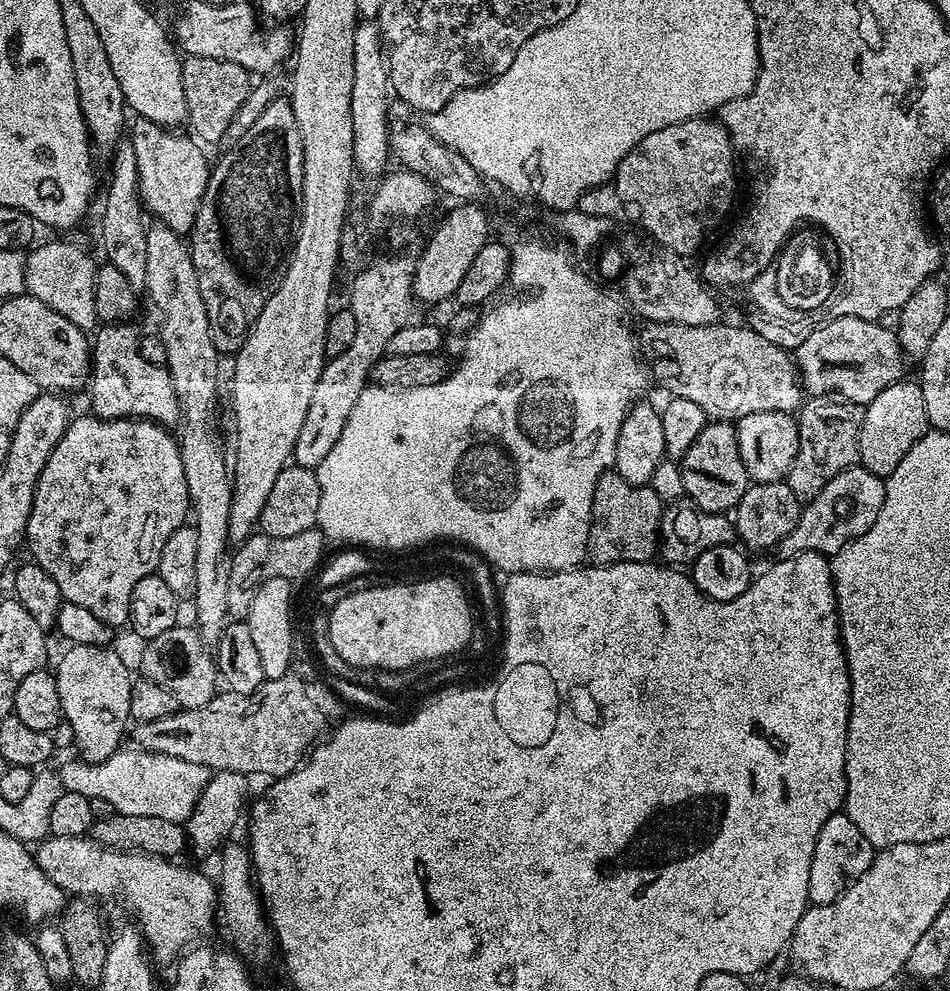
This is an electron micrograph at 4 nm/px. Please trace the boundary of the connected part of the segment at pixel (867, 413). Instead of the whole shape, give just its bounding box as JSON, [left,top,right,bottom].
[858,378,929,478]

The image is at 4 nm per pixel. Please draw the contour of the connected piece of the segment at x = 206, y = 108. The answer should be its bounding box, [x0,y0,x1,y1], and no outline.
[181,54,254,145]

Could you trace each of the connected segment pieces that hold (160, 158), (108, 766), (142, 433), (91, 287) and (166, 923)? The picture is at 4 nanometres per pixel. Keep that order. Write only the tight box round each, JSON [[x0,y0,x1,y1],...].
[[130,118,210,234],[59,746,210,822],[26,414,190,625],[24,240,98,329],[34,835,218,965]]

